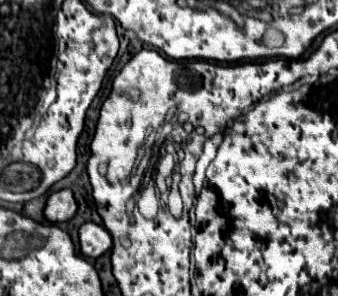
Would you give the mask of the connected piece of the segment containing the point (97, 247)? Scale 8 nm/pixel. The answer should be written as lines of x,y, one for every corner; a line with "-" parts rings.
84,223
78,231
78,239
80,239
82,255
92,259
100,257
112,247
110,233
102,225
96,225
96,223

